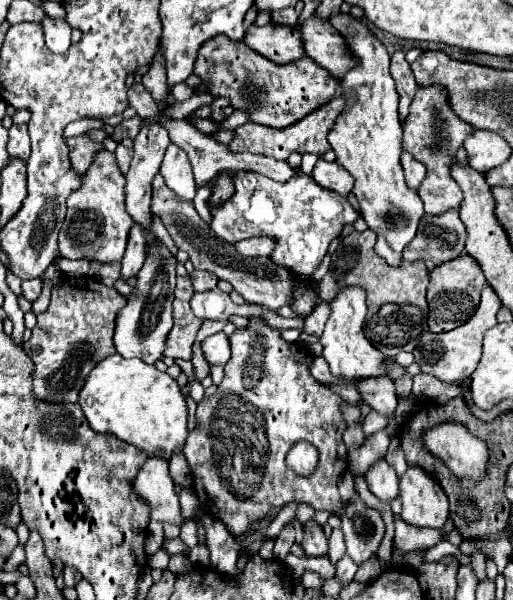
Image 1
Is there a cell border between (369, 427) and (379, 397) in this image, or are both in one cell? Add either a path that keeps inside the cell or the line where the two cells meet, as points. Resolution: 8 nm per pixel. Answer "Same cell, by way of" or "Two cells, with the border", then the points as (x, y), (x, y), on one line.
Two cells, with the border (372, 410), (375, 410), (379, 415), (389, 418), (391, 421)

